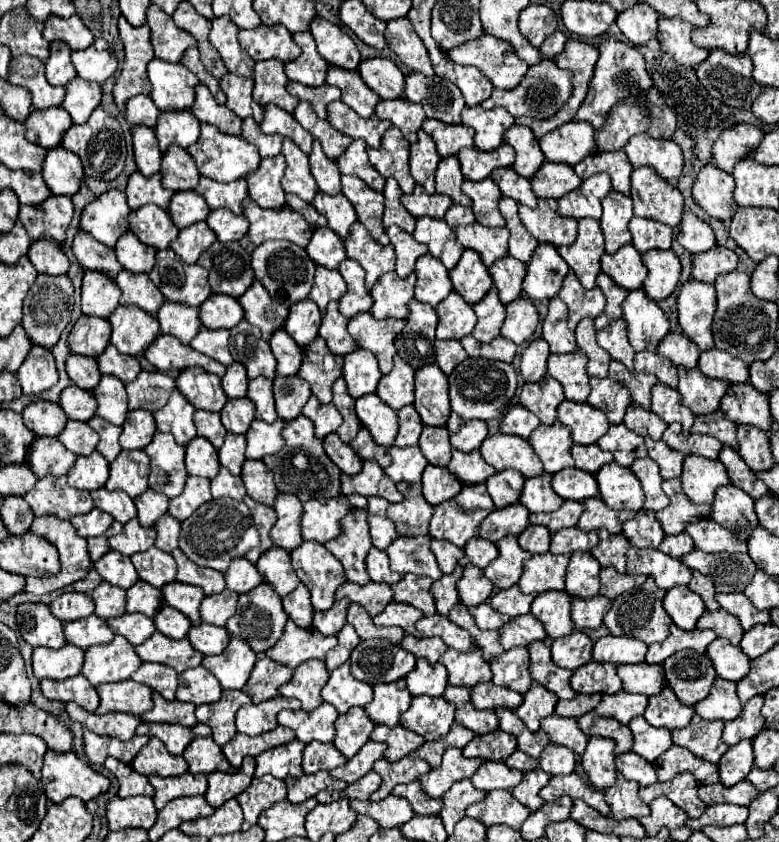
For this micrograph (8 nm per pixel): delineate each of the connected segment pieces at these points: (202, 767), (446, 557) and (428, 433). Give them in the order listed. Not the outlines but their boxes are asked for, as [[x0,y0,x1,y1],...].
[[182,736,234,774],[432,540,464,574],[418,426,452,466]]

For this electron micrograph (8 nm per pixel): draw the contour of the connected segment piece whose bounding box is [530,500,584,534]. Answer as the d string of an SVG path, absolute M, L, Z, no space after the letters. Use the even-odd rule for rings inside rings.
M564 500L564 504L562 504L558 510L554 510L554 512L530 514L530 524L542 524L542 526L546 526L552 534L556 534L560 528L576 526L582 510L584 510L582 502Z

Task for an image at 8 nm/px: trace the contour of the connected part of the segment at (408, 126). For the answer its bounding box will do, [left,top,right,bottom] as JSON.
[374,98,426,142]

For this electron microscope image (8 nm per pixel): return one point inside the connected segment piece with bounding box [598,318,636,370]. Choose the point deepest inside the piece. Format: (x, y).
(614, 338)

